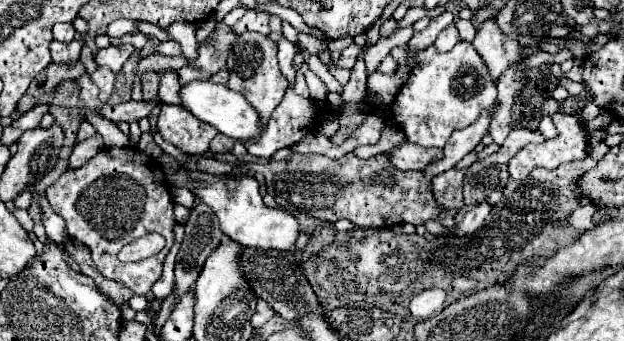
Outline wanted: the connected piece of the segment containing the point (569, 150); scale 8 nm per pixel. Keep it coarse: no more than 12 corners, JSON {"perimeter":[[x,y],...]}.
{"perimeter":[[552,114],[560,132],[526,144],[508,162],[510,178],[588,156],[588,134],[570,114]]}

